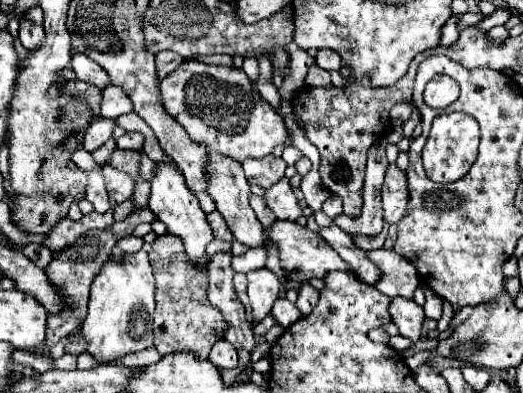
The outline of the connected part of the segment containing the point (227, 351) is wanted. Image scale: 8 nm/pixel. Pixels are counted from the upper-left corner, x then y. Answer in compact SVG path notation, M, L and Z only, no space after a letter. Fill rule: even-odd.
M221 339L221 341L215 343L215 347L211 349L209 361L215 363L217 367L221 367L221 369L235 369L235 367L237 367L237 349L235 349L229 341Z

